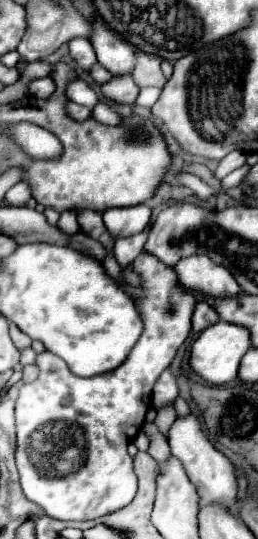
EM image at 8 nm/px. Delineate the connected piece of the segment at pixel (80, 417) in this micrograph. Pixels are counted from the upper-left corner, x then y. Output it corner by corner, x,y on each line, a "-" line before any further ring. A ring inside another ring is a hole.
142,251
132,261
132,271
140,275
142,285
140,297
134,297
136,311
144,323
144,331
126,361
114,371
96,377
78,377
68,371
68,365
50,351
42,351
36,357
36,367
40,369
38,379
20,387
16,399
16,467
20,473
20,483
24,495
40,505
50,517
64,521
88,521
108,515
126,507
138,489
138,477
132,467
132,457
128,455
128,443
144,427
144,417
150,407
150,395
160,373
172,363
178,347
186,341
190,333
192,311
196,297
186,293
180,285
178,275
172,267
166,267
160,259

